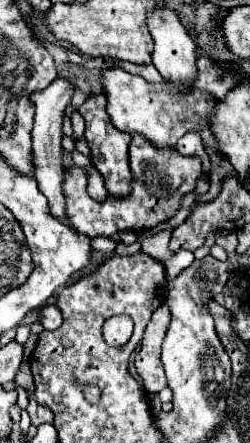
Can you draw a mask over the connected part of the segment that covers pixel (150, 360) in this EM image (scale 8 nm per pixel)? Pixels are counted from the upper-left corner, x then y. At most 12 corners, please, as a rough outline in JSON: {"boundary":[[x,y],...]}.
{"boundary":[[161,304],[145,328],[135,368],[149,394],[167,386],[159,356],[171,312]]}

